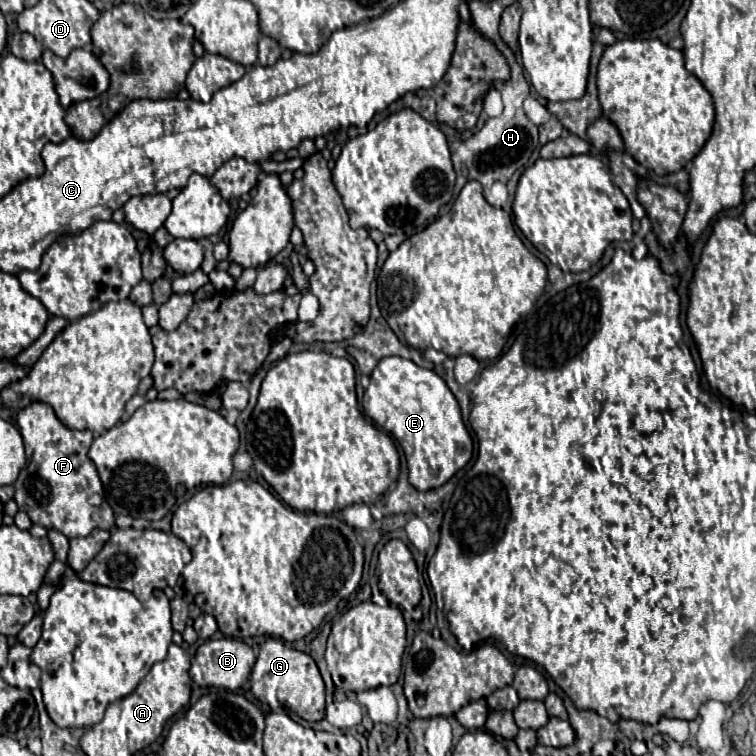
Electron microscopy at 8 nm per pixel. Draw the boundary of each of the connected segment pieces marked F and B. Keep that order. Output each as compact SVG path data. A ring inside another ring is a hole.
M34 401L28 407L18 411L18 429L26 445L26 465L20 471L14 487L14 501L18 509L28 513L28 517L44 525L46 529L56 529L66 537L84 537L94 529L112 529L114 513L106 501L100 507L94 507L88 497L92 493L102 493L102 483L96 473L96 467L88 459L88 449L94 435L90 431L72 431L68 429L46 403Z
M222 637L222 639L208 639L204 645L198 647L194 665L190 669L190 677L200 685L200 687L224 687L230 691L240 689L252 671L256 657L252 647L248 647L244 641Z

